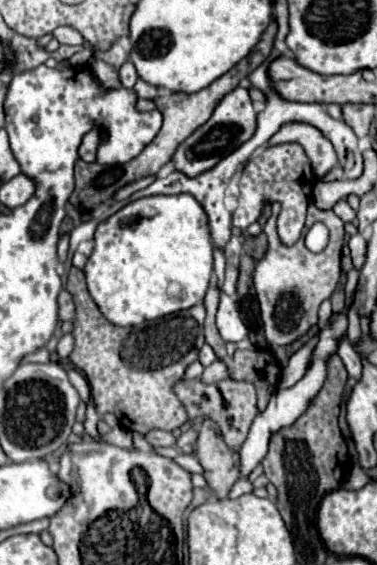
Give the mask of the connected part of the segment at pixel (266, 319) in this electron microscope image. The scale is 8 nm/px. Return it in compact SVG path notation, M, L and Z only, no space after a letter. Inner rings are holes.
M272 204L272 216L268 218L264 232L268 236L268 250L254 266L254 288L260 304L260 318L264 324L264 334L270 346L286 346L304 336L314 324L318 324L318 308L330 298L338 280L340 280L340 262L338 254L344 246L344 222L332 210L318 210L314 204L308 208L304 232L310 230L314 222L324 222L330 230L330 242L326 250L320 254L312 254L304 248L304 238L300 238L294 246L282 246L276 234L276 218L280 214L280 204Z

